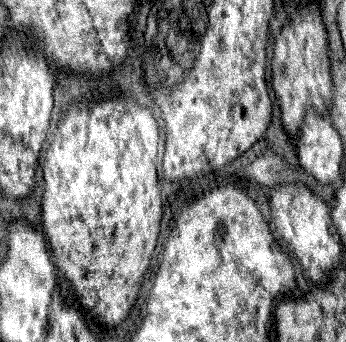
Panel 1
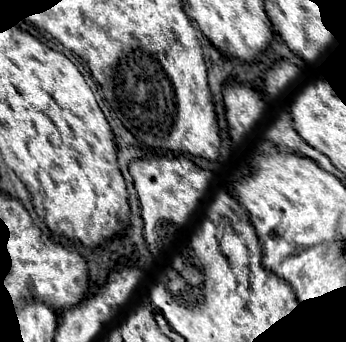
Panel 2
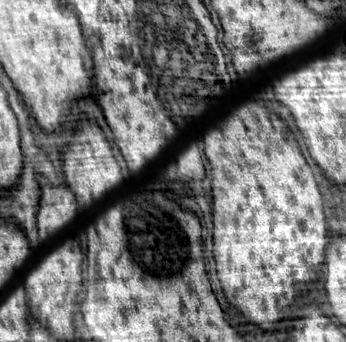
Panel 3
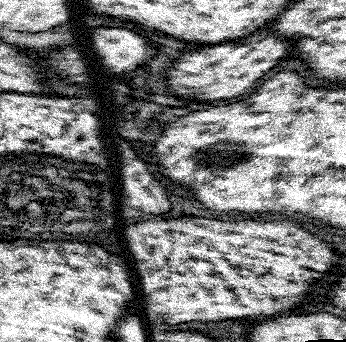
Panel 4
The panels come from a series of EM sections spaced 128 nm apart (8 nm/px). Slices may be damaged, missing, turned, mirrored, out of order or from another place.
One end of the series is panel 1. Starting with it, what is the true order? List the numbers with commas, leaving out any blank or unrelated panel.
1, 4, 3, 2

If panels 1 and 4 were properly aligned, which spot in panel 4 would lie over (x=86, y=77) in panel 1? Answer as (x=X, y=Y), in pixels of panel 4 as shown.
(x=119, y=285)

